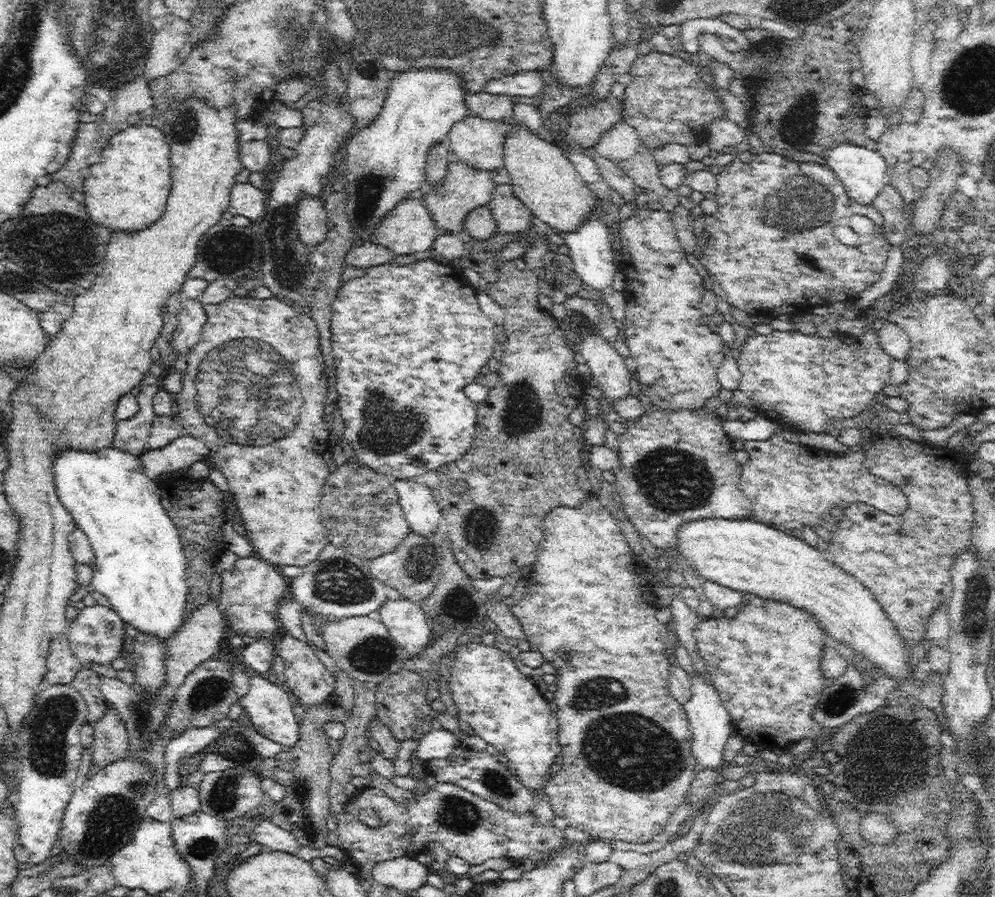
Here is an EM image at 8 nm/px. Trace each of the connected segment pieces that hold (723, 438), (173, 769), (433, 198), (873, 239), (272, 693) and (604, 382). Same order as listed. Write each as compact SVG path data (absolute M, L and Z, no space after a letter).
M651 403L649 409L642 416L636 419L636 422L628 427L626 431L619 435L619 443L616 451L619 455L620 466L614 470L616 481L614 487L619 499L622 502L623 513L628 516L629 521L636 527L636 530L642 538L648 539L658 549L674 549L677 545L677 535L680 532L680 526L694 522L696 520L706 520L708 518L724 518L730 520L738 520L748 517L752 514L752 505L750 500L744 495L740 485L740 476L744 466L739 465L735 460L735 452L732 447L732 438L725 434L723 429L722 417L717 415L715 411L712 414L705 413L703 409L694 410L664 410L659 406Z
M210 725L186 729L182 736L170 737L164 752L164 761L166 761L164 781L166 781L166 787L171 791L178 788L181 785L180 774L178 773L181 762L185 762L187 758L216 742L218 738L222 738L221 733L224 731Z
M452 159L447 168L446 178L437 185L427 188L426 195L422 198L424 206L430 211L436 226L443 232L449 230L454 234L464 233L464 221L471 210L484 207L490 202L495 189L495 181L491 177L492 171L472 168Z
M763 149L754 152L750 162L742 162L737 157L730 164L722 167L722 171L715 175L717 178L717 188L715 190L715 201L718 204L718 210L711 214L706 214L704 234L707 238L706 248L702 252L702 258L699 260L706 269L709 282L712 285L711 290L716 296L721 296L728 304L745 310L748 314L761 314L762 316L780 316L788 314L793 316L803 314L814 306L824 306L830 302L849 302L858 298L863 290L870 288L875 282L880 280L882 271L888 258L888 250L892 244L884 235L884 217L880 211L876 210L874 205L868 203L862 205L853 201L846 193L844 185L837 179L836 173L826 164L822 165L816 162L796 162L784 158L784 155L776 152L770 152Z
M260 674L250 675L249 681L248 692L240 697L238 702L244 707L244 712L250 716L253 728L275 743L294 747L299 740L299 724L292 709L291 694L286 692L280 684Z
M599 332L588 335L576 348L585 358L594 380L598 381L603 397L607 398L603 409L613 410L613 400L630 394L631 373L624 364L624 358Z

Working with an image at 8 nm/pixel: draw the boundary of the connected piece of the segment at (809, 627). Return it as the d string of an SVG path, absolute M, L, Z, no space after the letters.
M761 597L739 607L737 614L736 618L730 619L719 613L707 619L700 618L694 628L698 655L704 659L720 700L730 713L734 732L744 742L754 743L768 751L794 746L805 738L817 742L825 736L823 726L813 716L825 689L821 669L825 634L820 621L804 609L771 599L762 600Z

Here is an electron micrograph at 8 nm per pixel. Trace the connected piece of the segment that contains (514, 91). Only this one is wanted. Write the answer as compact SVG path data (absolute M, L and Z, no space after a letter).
M526 70L492 79L486 83L484 91L490 94L510 96L540 96L544 86L545 82L539 71Z

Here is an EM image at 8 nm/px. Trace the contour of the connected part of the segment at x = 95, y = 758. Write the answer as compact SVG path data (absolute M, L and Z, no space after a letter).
M110 703L108 710L92 725L94 732L91 764L101 769L129 756L127 728L117 708Z

